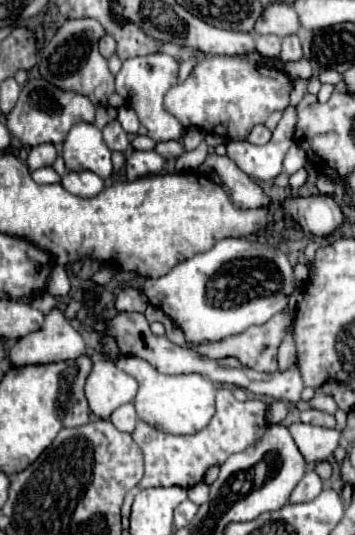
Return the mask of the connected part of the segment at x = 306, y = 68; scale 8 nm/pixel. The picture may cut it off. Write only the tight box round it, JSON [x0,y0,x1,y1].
[284,58,312,78]

